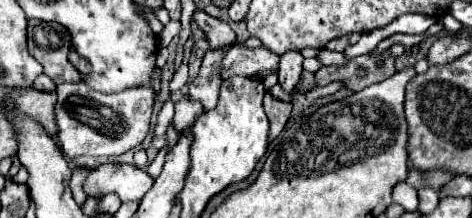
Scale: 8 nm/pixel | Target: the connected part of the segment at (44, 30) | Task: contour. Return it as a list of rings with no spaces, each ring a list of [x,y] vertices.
[[[28,19],[28,51],[44,65],[44,73],[56,83],[80,83],[82,75],[68,61],[70,33],[60,23]]]

